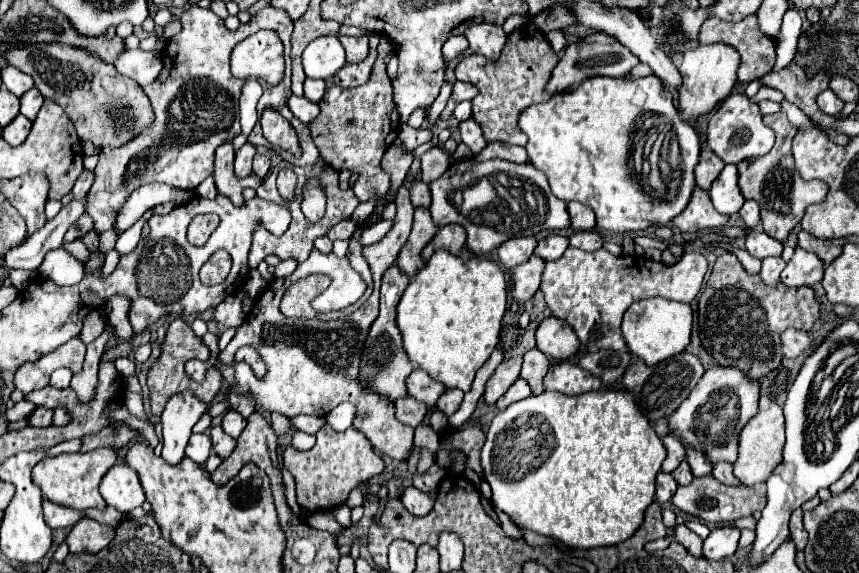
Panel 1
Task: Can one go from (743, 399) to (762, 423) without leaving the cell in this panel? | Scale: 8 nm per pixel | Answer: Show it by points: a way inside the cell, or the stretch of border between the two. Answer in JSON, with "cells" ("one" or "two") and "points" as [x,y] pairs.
{"cells":"two","points":[[734,464],[736,457],[739,455],[739,436],[741,430],[743,430],[752,417],[756,416],[759,409],[760,395]]}

